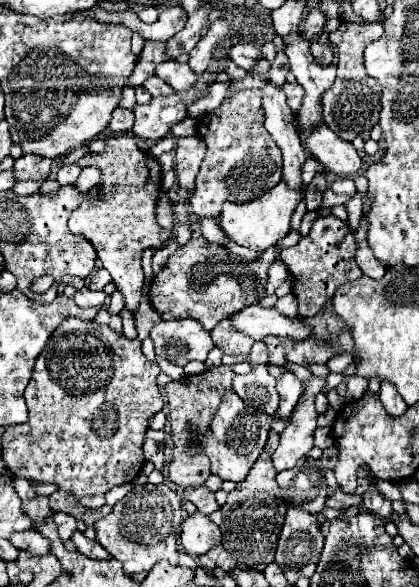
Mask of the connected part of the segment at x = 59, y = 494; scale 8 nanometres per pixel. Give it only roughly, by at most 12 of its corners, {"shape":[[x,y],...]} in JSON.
{"shape":[[57,490],[49,496],[53,512],[73,514],[93,524],[91,510],[81,508],[69,494]]}

